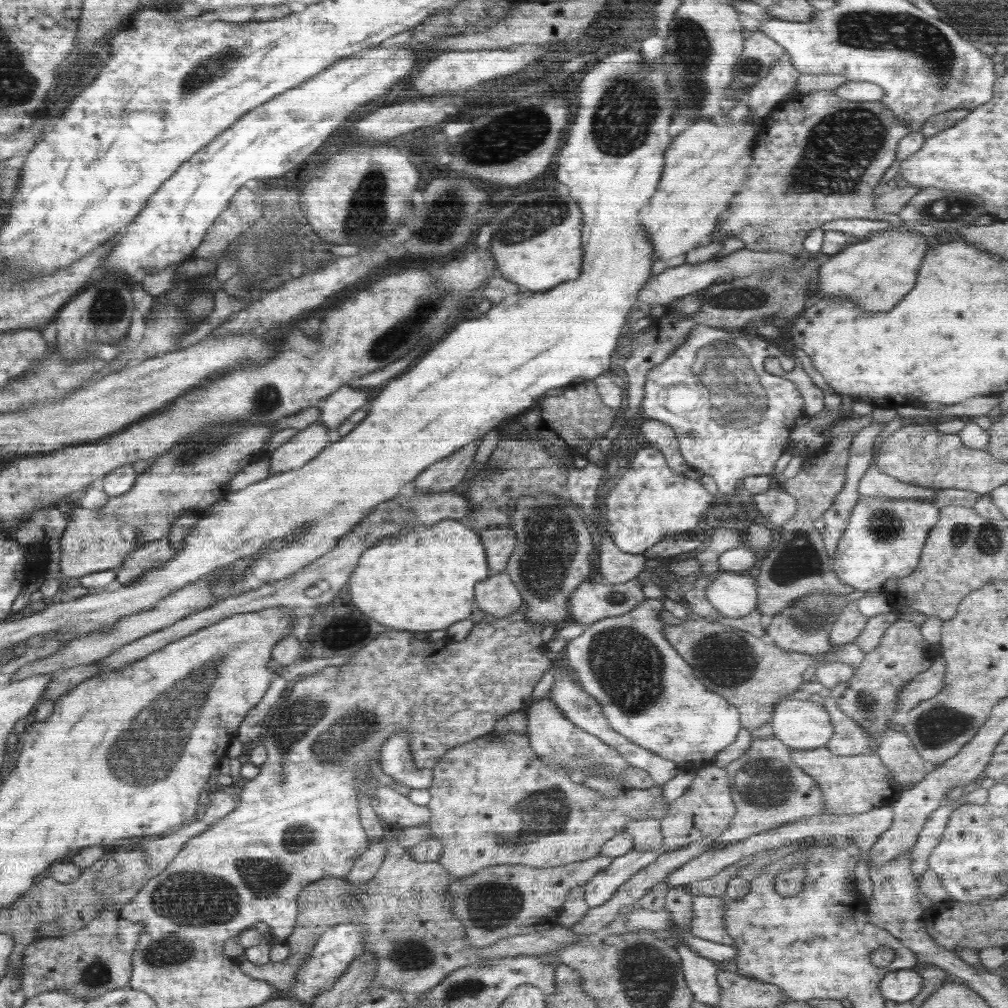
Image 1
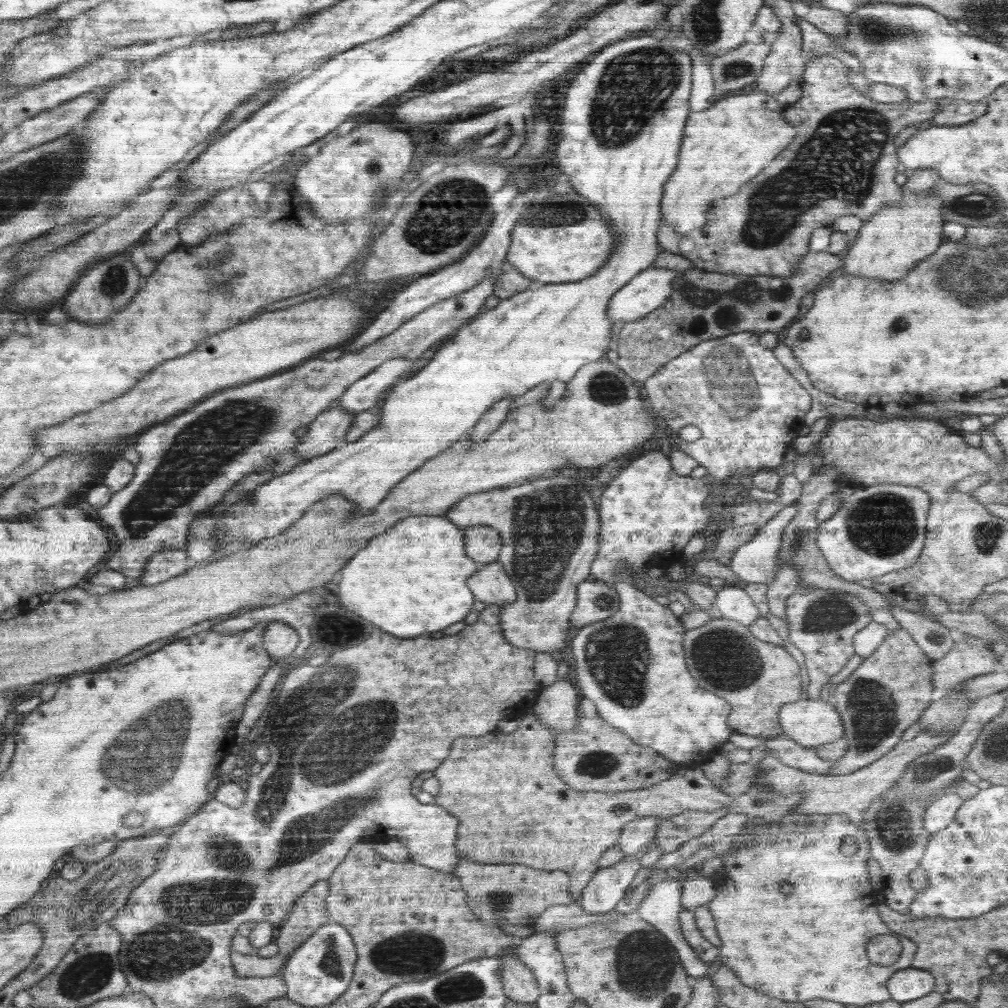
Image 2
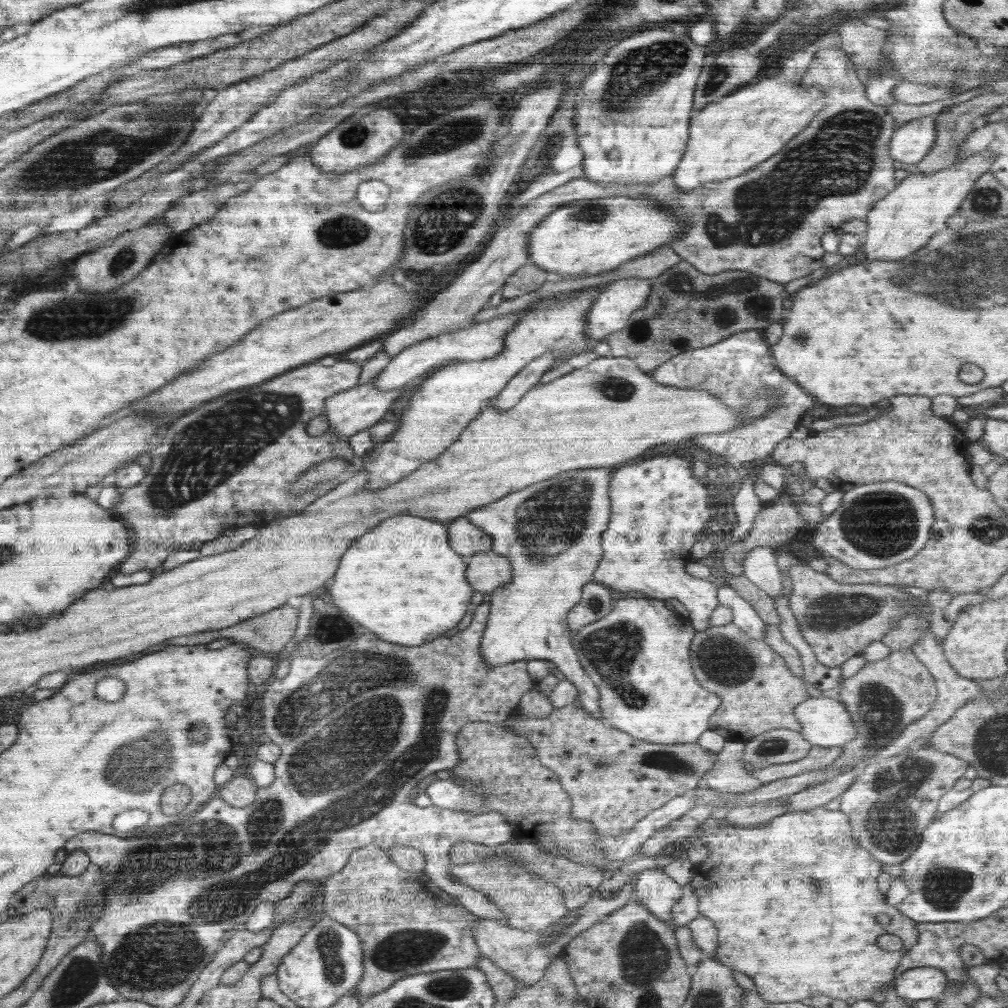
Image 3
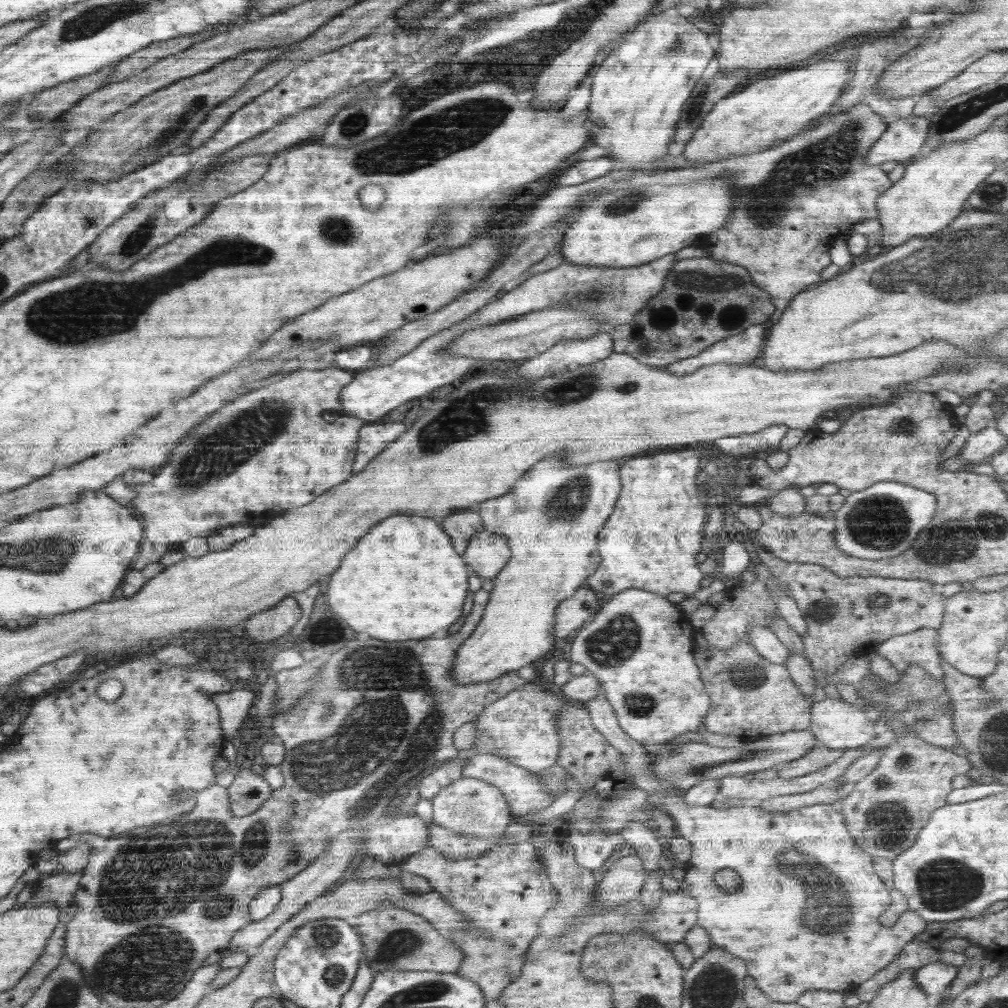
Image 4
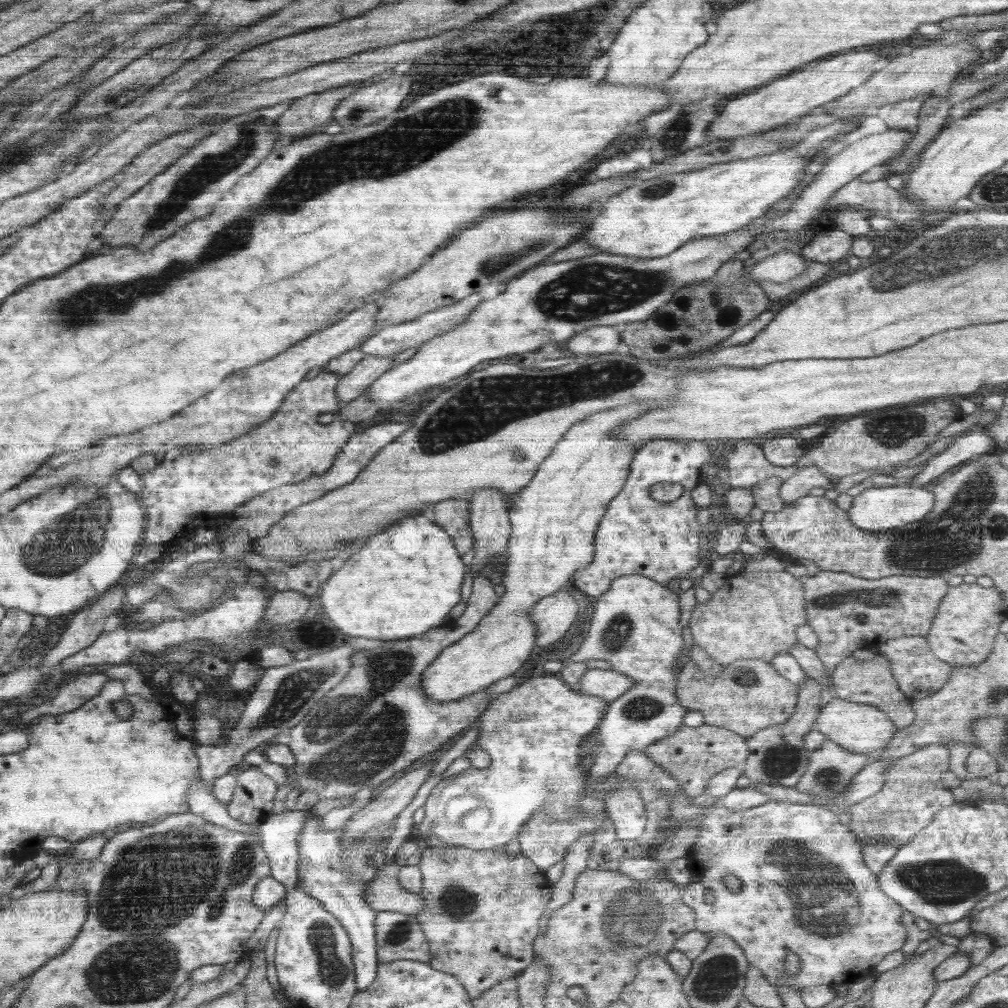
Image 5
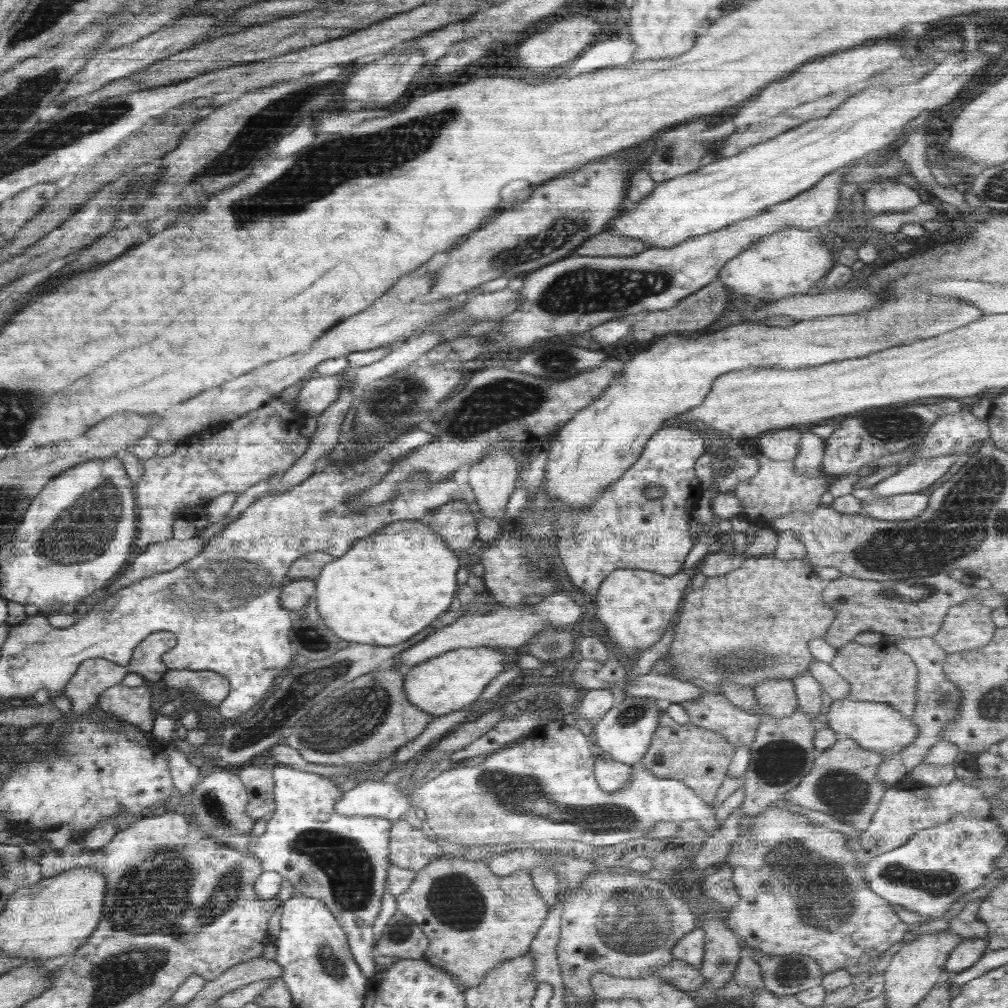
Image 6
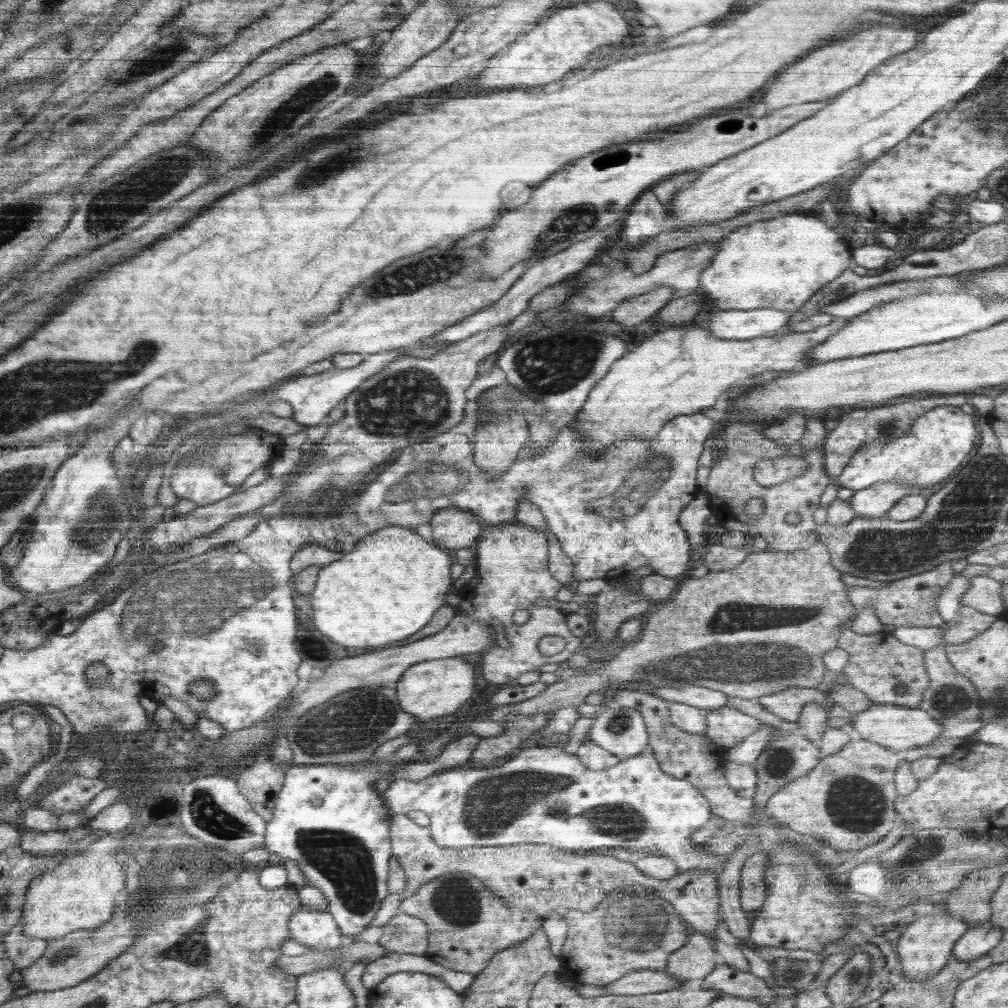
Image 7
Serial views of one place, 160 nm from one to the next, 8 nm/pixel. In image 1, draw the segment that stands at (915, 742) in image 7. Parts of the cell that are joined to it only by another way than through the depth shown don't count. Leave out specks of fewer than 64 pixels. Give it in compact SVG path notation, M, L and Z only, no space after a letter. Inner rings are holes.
M791 699L777 702L772 713L773 735L790 749L808 750L824 747L834 727L821 703Z

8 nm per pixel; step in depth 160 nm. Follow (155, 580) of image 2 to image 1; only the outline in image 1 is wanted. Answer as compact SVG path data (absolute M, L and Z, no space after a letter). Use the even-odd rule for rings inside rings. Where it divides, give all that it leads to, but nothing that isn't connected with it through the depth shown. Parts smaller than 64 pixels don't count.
M167 539L152 541L148 545L144 545L142 549L138 549L135 553L129 555L127 561L114 570L116 585L127 586L128 583L133 583L148 569L152 570L154 567L172 560L174 554L176 554L176 551L170 547Z

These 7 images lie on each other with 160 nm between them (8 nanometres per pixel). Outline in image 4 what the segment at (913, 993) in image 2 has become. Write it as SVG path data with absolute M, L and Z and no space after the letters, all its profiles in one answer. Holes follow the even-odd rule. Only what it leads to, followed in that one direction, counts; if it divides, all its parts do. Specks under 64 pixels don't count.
M936 962L920 967L916 972L916 985L932 999L942 996L958 977L959 967Z

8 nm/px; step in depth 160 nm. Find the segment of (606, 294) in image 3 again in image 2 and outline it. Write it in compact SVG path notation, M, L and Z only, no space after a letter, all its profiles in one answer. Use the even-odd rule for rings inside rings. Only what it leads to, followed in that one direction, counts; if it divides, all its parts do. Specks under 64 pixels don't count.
M650 267L631 278L616 294L607 308L611 321L632 322L660 308L672 297L673 282L679 271Z

